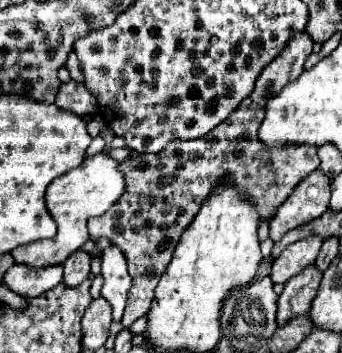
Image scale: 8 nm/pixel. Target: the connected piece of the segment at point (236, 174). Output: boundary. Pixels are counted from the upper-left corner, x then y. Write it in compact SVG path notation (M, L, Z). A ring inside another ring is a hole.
M306 32L296 34L288 42L288 46L282 50L282 54L262 70L262 74L256 80L254 92L246 100L242 100L242 104L230 114L230 118L226 122L218 124L204 138L174 140L158 156L142 154L142 156L132 156L132 158L126 158L124 162L120 162L120 170L124 170L124 178L126 178L124 196L120 196L120 200L108 212L104 212L104 216L98 216L96 220L88 222L88 234L90 234L90 240L94 240L94 242L98 242L102 236L108 238L110 244L118 246L128 260L132 288L128 290L128 304L126 304L126 310L122 316L124 328L130 328L132 322L136 322L138 318L148 314L150 302L154 298L154 288L156 288L160 276L166 272L168 260L172 260L172 252L180 240L180 232L184 232L184 228L190 224L192 216L196 216L202 200L208 198L212 188L216 188L222 182L230 182L234 188L238 188L238 192L242 196L248 198L250 204L256 206L256 212L262 222L262 220L272 218L274 212L278 210L278 206L298 186L298 182L318 168L320 160L318 160L318 152L314 146L288 146L288 148L280 148L280 150L274 150L274 148L270 150L258 142L258 128L260 128L260 122L264 120L266 100L280 94L284 84L296 80L296 76L300 76L300 72L304 72L304 62L312 54L312 46L314 46L314 42L310 40L310 36Z

